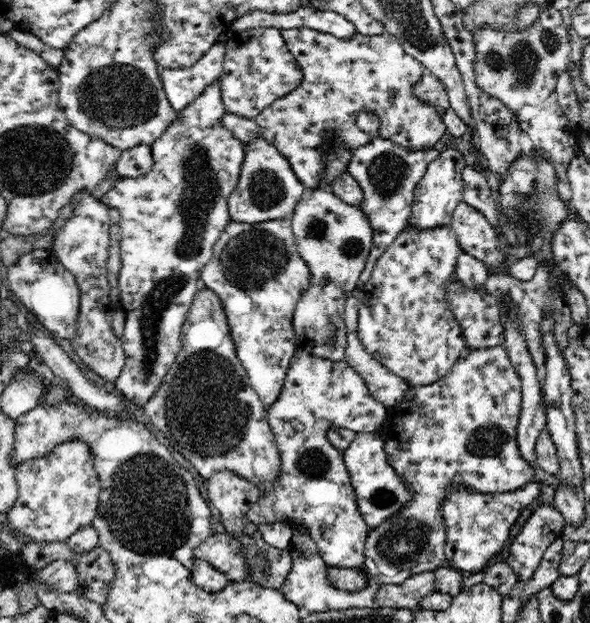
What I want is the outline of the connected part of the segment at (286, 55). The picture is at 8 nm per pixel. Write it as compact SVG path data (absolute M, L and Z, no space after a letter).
M249 28L230 32L224 40L225 56L219 83L224 108L231 114L254 119L263 109L301 85L304 74L279 29Z

